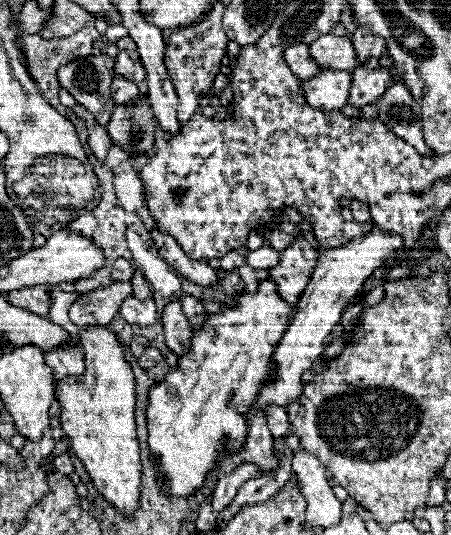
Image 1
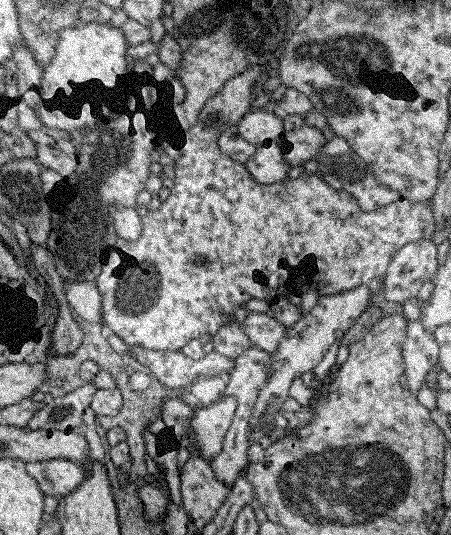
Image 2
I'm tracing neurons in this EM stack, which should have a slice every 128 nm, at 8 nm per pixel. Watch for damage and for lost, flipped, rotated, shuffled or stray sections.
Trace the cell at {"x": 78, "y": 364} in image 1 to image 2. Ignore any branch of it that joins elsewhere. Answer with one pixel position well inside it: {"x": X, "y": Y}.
{"x": 54, "y": 478}

